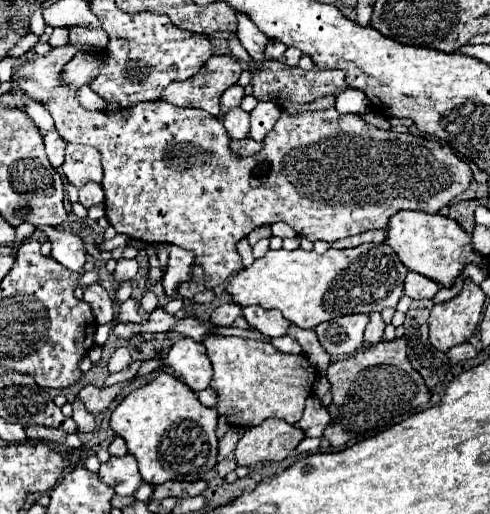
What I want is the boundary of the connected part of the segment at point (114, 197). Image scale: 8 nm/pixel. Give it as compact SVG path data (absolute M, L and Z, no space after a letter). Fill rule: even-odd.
M66 44L52 48L46 56L26 60L16 72L20 88L50 112L58 134L66 142L86 144L100 152L106 218L116 232L146 244L168 242L192 250L194 266L206 272L206 288L214 288L232 276L232 272L242 270L240 258L234 258L234 246L258 226L286 222L298 236L306 236L312 242L334 242L370 228L386 230L388 218L398 210L436 214L460 196L472 180L470 166L438 140L380 130L364 122L358 114L340 114L336 108L296 114L282 110L280 120L266 134L262 150L244 158L230 150L230 138L222 122L200 108L182 108L158 98L136 104L130 110L88 112L74 98L74 90L58 82L60 70L74 54L76 48Z

